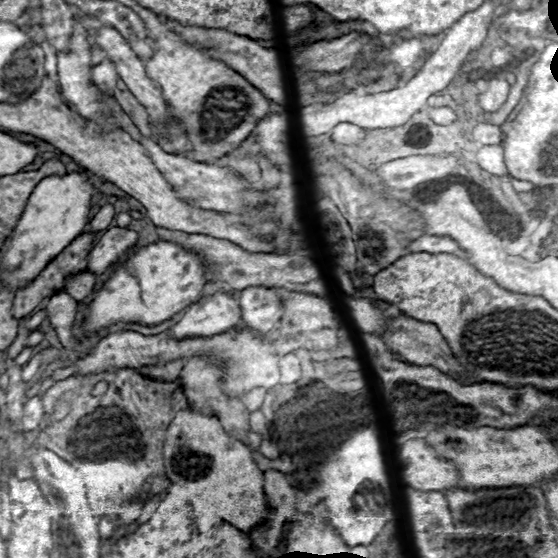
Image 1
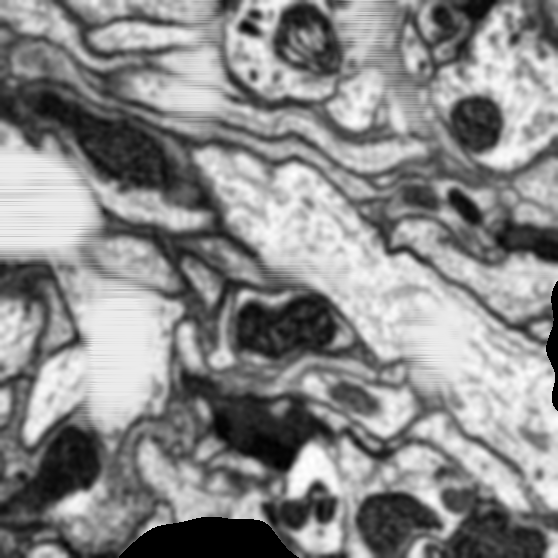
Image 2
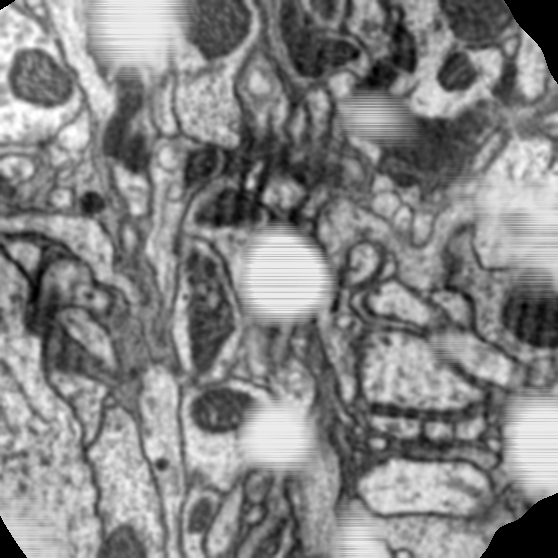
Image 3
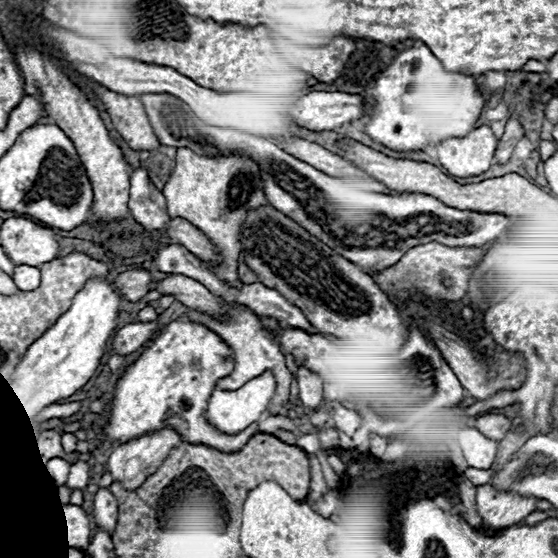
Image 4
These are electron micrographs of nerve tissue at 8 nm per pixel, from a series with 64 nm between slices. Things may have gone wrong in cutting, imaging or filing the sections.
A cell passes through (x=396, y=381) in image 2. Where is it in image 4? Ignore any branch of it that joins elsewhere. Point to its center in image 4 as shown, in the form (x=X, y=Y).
(x=497, y=427)

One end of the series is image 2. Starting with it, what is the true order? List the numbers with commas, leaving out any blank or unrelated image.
2, 4, 3, 1

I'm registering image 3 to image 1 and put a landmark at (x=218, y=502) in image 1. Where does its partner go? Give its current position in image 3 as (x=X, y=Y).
(x=534, y=185)

